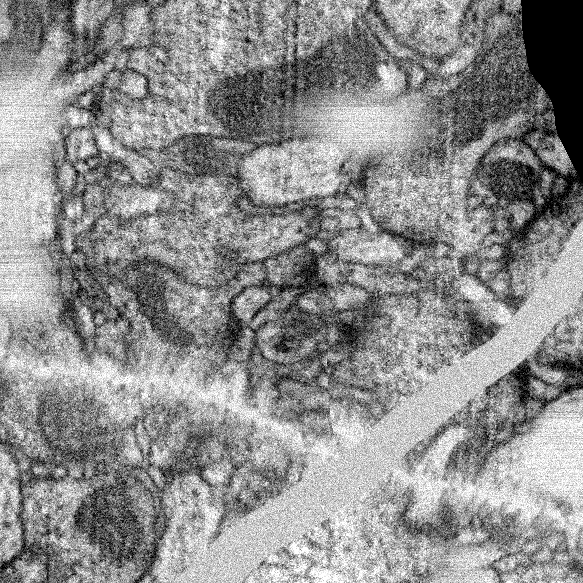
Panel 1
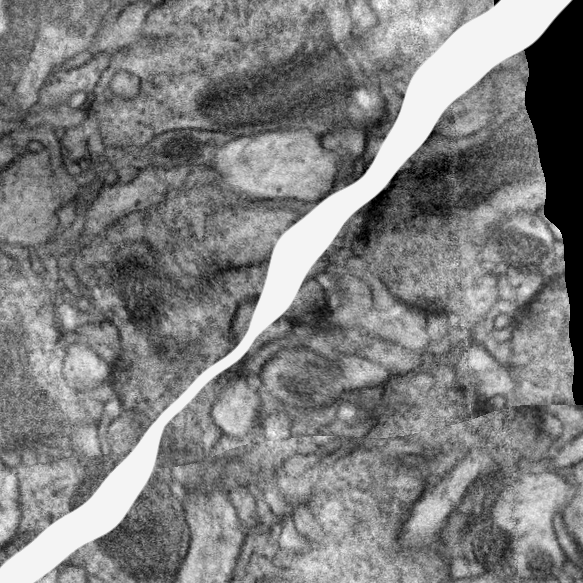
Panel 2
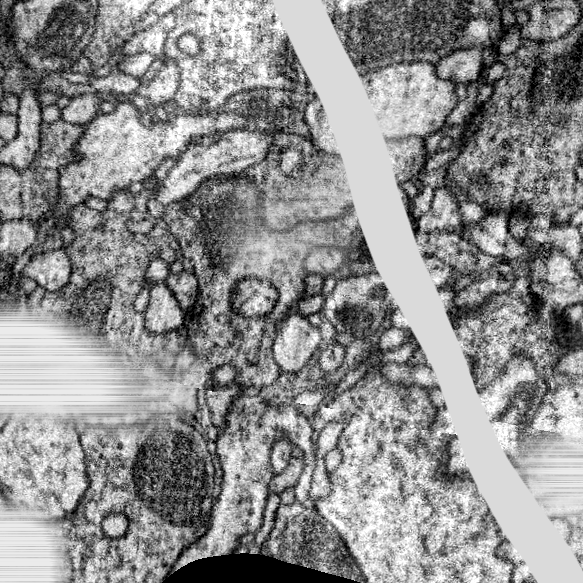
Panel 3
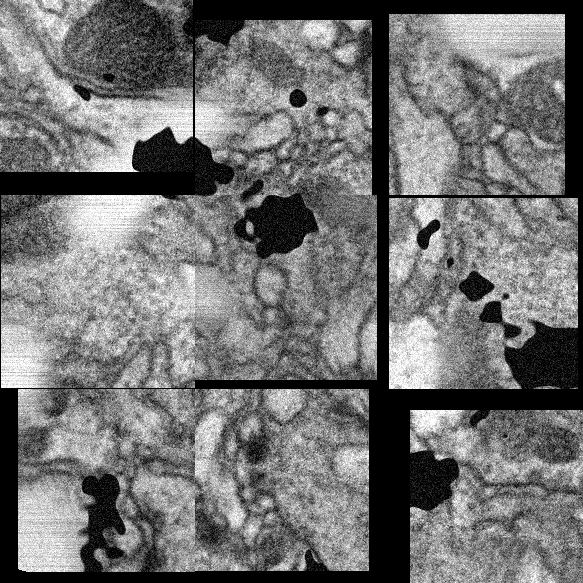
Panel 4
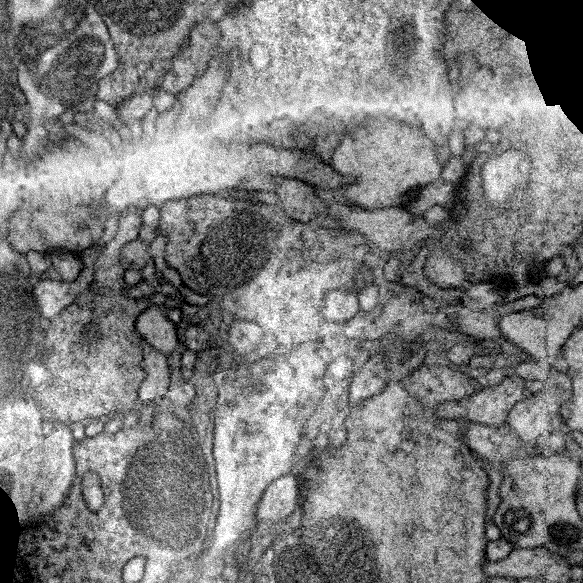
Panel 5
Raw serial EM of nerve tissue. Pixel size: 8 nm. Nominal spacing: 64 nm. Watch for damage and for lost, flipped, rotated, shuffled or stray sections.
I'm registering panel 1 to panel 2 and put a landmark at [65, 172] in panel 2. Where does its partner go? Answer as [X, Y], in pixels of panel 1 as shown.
[71, 168]

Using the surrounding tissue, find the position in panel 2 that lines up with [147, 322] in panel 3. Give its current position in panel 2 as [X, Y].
[70, 367]

